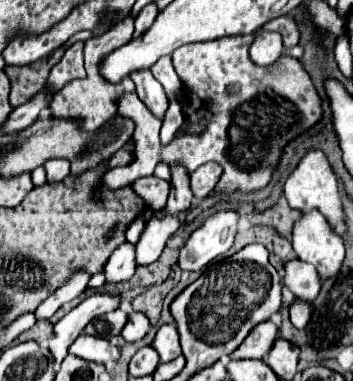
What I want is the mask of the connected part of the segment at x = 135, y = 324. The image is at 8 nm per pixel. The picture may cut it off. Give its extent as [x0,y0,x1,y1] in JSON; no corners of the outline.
[122,312,150,342]

